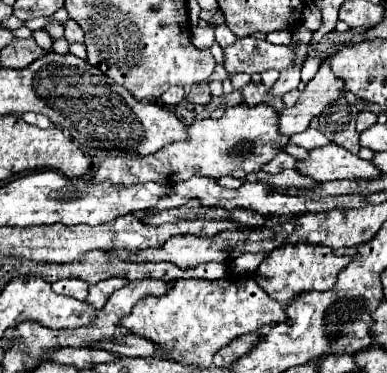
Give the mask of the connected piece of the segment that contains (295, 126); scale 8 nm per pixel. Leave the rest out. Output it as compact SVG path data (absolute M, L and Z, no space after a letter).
M322 63L316 77L300 93L298 103L280 113L278 131L282 135L294 135L294 133L306 131L310 127L310 121L316 115L320 115L328 103L336 101L340 93L342 93L340 79L336 79L330 73L328 63Z

